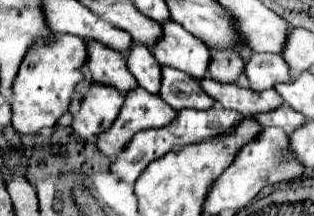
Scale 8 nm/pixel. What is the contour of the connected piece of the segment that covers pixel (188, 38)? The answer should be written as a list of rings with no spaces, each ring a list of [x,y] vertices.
[[[174,20],[162,24],[162,40],[154,44],[152,54],[162,66],[178,68],[192,78],[202,78],[210,62],[208,46]]]

